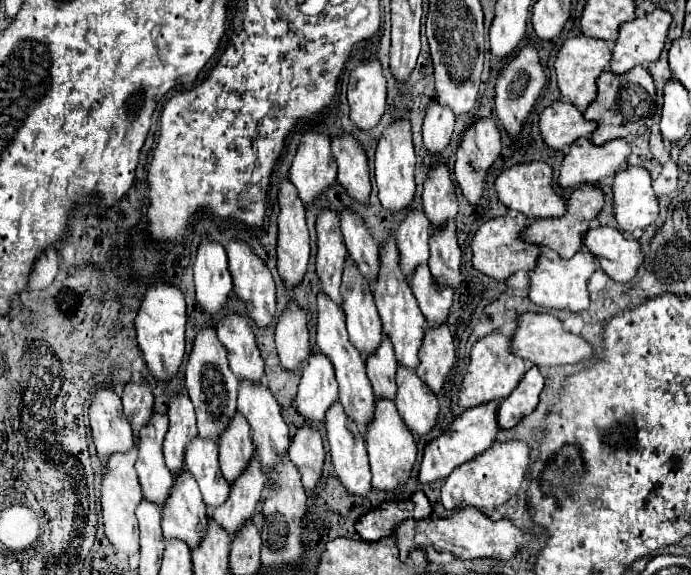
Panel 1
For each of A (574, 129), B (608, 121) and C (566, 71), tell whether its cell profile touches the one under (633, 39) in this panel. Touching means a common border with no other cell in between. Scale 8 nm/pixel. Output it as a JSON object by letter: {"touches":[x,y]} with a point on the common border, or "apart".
{"A":"apart","B":{"touches":[627,70]},"C":{"touches":[610,57]}}

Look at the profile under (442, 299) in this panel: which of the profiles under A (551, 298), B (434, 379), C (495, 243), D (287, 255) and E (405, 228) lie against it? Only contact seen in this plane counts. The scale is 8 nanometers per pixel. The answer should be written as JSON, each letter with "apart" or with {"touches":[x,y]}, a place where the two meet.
{"A":"apart","B":{"touches":[435,325]},"C":"apart","D":"apart","E":{"touches":[415,266]}}

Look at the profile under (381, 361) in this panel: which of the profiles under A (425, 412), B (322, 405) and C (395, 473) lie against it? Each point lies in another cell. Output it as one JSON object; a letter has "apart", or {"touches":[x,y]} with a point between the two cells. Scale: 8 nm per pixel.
{"A":{"touches":[395,382]},"B":"apart","C":{"touches":[385,397]}}

